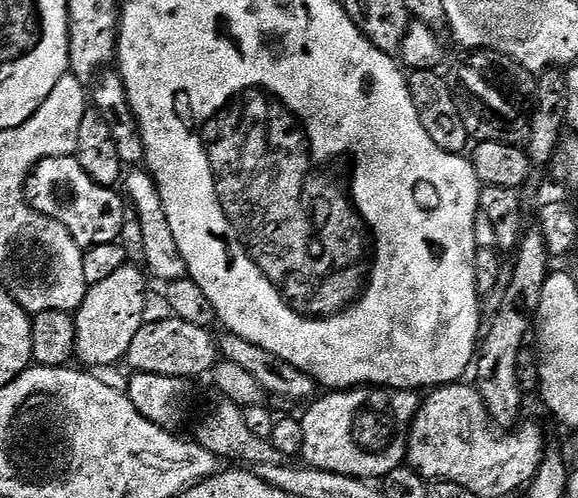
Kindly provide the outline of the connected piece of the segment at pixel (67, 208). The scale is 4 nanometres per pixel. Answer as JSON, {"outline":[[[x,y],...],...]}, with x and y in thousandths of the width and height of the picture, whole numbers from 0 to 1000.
{"outline":[[[133,315],[80,317],[52,343],[45,359],[45,404],[54,422],[97,442],[118,458],[125,482],[144,498],[206,484],[218,454],[221,414],[204,382],[175,373],[152,353]]]}

